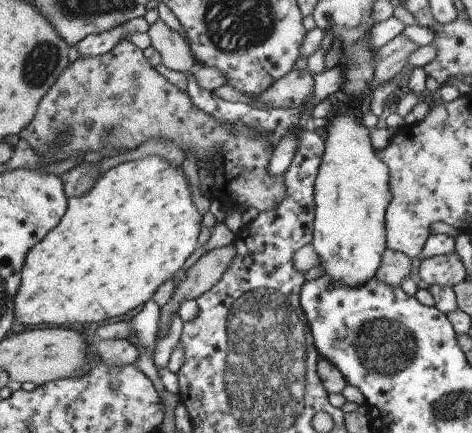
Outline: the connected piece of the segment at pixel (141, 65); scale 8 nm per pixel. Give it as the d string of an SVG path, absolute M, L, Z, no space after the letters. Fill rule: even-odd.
M127 39L116 43L105 54L94 57L78 57L68 64L68 67L38 102L34 117L17 135L38 157L42 157L50 163L84 155L87 151L99 152L102 159L110 158L133 150L147 140L162 139L162 141L169 141L176 145L183 152L184 159L186 157L195 158L198 170L206 164L211 164L211 195L221 193L220 189L234 189L233 199L244 210L252 207L256 209L257 213L260 213L260 211L276 209L276 205L280 205L280 201L286 193L284 175L270 176L266 171L273 150L266 139L258 137L254 131L244 129L240 123L228 121L228 125L220 125L212 115L196 109L192 105L187 91L180 91L175 85L169 83L154 67L150 66L144 58L142 50ZM56 137L62 137L62 145L56 149L49 149L48 145L52 145L52 141Z

